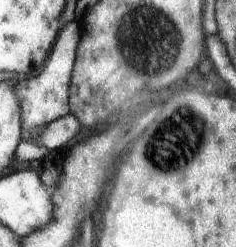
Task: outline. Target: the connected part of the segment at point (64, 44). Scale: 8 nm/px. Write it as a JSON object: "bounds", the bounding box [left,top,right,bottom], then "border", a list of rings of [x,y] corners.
{"bounds":[16,21,81,143],"border":[[[76,21],[67,22],[57,38],[55,49],[48,56],[47,64],[38,77],[21,76],[18,79],[16,93],[22,106],[21,141],[33,143],[32,134],[38,126],[50,123],[63,115],[70,113],[69,93],[76,59],[76,50],[81,40],[80,25]]]}

